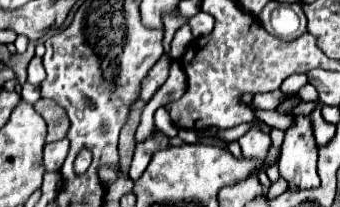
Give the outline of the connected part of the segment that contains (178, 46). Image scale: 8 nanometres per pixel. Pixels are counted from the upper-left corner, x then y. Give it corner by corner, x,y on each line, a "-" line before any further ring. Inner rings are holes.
185,23
176,33
171,43
169,55
173,60
180,60
184,52
194,41
191,29
188,23

